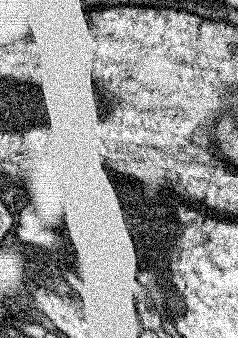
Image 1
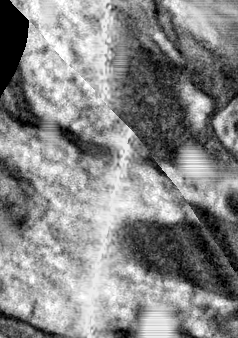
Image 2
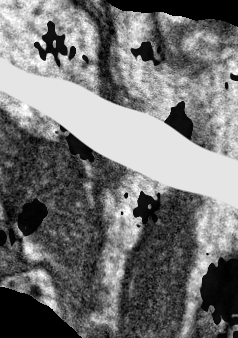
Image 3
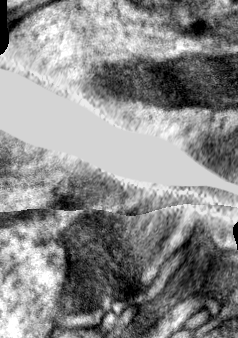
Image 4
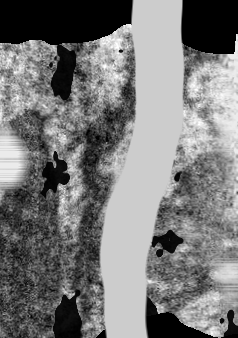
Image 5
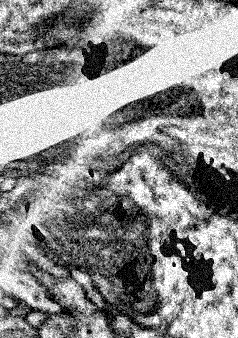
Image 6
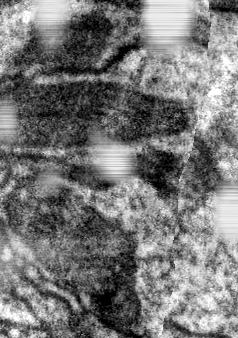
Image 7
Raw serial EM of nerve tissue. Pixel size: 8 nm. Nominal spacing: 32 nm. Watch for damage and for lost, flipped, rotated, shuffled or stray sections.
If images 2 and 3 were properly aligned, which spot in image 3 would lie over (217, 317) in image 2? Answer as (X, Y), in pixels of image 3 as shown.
(201, 330)

